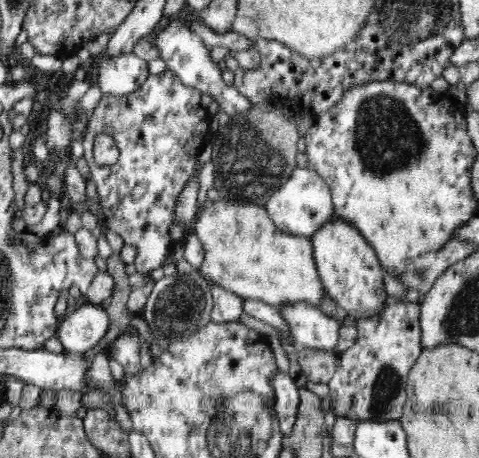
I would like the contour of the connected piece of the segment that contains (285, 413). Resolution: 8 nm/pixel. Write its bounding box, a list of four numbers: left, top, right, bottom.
[270,369,299,438]

